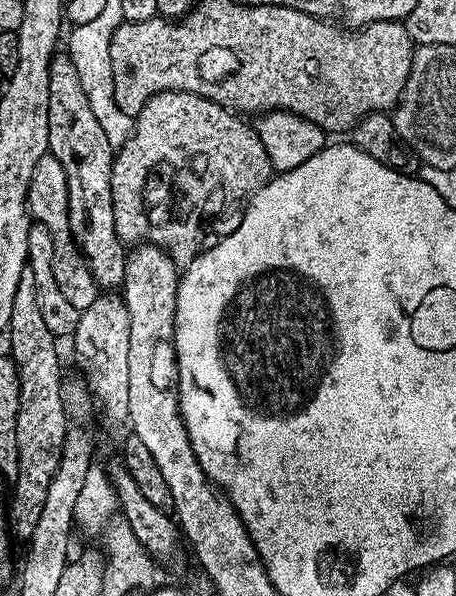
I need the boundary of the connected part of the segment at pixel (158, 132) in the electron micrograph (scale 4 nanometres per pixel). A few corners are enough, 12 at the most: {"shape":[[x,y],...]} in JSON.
{"shape":[[194,92],[142,106],[111,170],[122,244],[174,261],[275,172]]}

